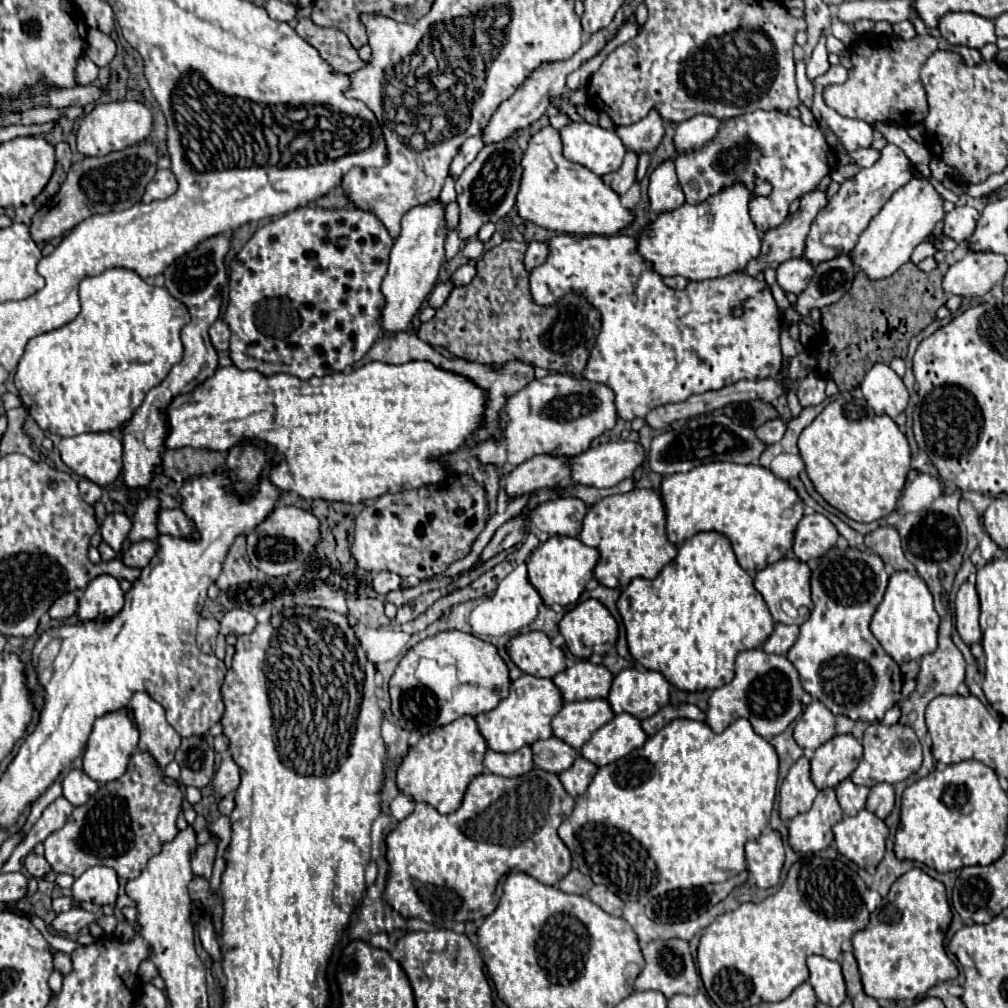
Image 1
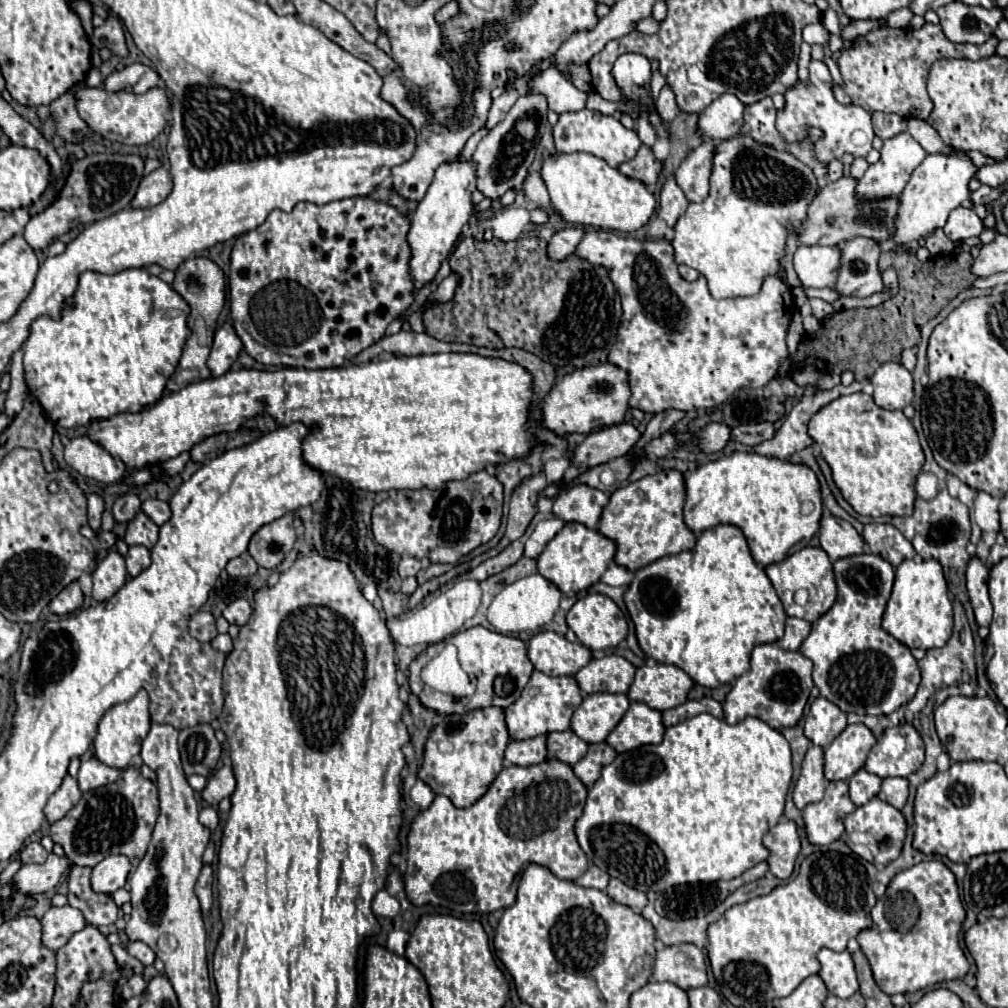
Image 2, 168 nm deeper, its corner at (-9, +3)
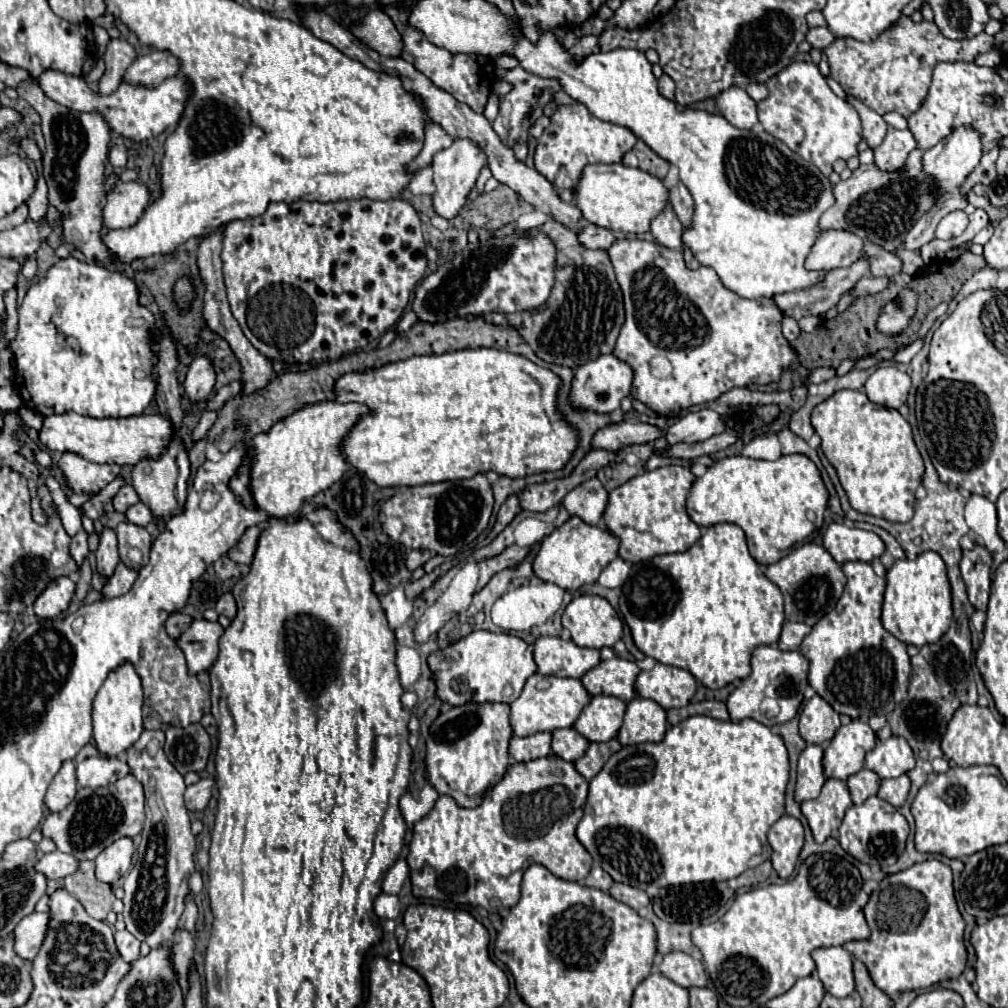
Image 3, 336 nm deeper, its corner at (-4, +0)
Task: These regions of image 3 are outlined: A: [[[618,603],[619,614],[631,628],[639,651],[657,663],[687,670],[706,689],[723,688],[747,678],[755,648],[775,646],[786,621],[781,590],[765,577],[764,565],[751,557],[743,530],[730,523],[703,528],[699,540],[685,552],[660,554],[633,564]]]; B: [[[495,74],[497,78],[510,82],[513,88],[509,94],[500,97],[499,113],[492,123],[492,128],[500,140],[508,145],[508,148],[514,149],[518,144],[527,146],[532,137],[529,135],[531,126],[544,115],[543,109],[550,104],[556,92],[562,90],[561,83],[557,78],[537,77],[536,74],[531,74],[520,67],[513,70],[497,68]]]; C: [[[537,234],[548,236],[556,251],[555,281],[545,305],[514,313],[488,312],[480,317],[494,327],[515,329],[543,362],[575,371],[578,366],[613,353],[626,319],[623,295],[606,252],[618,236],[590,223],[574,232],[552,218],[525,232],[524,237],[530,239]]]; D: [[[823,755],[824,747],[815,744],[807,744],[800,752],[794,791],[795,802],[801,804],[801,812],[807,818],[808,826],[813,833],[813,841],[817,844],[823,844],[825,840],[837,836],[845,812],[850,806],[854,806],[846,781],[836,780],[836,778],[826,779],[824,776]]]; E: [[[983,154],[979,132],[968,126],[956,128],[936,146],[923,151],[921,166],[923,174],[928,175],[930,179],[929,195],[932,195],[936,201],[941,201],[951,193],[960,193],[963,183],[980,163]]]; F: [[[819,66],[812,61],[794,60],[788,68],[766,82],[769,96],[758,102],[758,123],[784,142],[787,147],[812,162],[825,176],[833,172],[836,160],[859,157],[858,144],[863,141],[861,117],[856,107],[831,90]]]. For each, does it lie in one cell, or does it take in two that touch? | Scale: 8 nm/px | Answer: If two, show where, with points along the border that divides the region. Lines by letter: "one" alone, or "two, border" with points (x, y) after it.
A: one
B: one
C: two, border (576, 232), (576, 238), (585, 247), (590, 249), (602, 248), (605, 251)
D: two, border (826, 779), (822, 784), (820, 793), (816, 797), (800, 803)
E: one
F: one

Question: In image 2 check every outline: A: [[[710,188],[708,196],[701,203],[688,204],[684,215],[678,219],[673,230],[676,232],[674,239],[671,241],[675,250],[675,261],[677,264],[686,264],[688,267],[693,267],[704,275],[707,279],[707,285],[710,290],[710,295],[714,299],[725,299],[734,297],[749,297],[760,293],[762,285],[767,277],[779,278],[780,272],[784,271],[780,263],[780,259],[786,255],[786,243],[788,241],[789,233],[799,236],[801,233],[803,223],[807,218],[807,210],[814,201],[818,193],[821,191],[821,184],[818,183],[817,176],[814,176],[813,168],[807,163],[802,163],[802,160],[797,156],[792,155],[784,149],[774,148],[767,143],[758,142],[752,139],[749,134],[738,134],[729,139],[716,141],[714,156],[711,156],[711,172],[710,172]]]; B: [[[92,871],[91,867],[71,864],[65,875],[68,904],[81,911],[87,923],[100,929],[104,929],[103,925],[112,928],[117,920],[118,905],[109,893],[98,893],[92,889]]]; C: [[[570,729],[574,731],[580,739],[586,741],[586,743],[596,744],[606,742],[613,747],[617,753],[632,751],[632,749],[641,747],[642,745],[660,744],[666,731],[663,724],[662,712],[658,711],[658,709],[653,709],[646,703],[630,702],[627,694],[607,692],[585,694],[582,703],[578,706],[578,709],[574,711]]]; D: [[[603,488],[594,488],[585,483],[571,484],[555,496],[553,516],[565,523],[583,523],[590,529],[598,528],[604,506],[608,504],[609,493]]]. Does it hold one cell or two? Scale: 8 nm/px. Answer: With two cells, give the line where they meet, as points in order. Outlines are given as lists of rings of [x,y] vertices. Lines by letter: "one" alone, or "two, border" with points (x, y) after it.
A: one
B: one
C: two, border (631, 702), (626, 712), (607, 735), (605, 741)
D: one

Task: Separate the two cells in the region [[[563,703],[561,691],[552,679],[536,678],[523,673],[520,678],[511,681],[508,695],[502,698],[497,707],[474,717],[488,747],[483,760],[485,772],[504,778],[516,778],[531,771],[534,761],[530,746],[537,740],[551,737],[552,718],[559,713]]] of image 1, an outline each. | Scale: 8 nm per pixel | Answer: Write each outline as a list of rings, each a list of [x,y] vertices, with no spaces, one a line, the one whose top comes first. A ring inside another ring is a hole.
[[[523,673],[520,678],[511,681],[508,695],[502,698],[497,707],[489,712],[477,714],[474,718],[479,732],[485,738],[488,750],[497,753],[513,753],[523,746],[533,745],[537,740],[551,737],[552,718],[559,713],[563,703],[561,691],[552,679],[536,678]]]
[[[523,746],[513,753],[497,753],[488,750],[484,754],[483,765],[485,772],[504,778],[516,778],[531,771],[534,767],[532,749]]]

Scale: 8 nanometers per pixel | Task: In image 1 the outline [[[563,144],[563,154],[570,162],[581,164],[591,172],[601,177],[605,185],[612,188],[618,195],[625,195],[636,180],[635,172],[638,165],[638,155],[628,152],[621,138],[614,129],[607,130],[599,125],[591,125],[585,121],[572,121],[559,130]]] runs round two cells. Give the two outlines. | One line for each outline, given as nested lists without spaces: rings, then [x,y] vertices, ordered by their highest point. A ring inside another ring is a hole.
[[[572,121],[559,130],[563,154],[570,162],[581,164],[603,177],[621,167],[626,149],[614,129],[607,130],[585,121]]]
[[[626,151],[621,167],[619,167],[616,172],[604,174],[604,176],[601,177],[601,180],[618,195],[625,195],[627,190],[633,186],[636,180],[635,172],[638,165],[637,160],[637,154]]]

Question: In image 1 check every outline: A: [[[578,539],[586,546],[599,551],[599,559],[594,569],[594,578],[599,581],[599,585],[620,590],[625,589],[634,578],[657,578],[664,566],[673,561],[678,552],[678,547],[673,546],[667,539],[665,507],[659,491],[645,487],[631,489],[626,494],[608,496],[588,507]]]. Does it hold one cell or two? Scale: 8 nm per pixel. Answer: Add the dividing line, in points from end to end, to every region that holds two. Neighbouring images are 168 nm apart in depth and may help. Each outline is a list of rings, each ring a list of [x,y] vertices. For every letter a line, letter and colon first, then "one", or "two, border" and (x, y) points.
A: one

